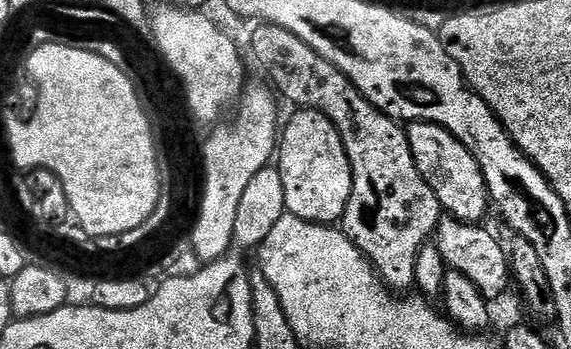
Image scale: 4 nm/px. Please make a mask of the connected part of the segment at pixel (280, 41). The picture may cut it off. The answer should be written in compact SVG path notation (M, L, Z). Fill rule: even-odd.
M259 23L254 26L255 30L251 33L251 53L255 56L255 61L261 68L267 72L266 80L277 90L280 98L288 97L295 104L295 107L305 109L315 109L318 113L323 113L333 123L333 127L337 127L337 131L341 135L341 143L345 147L345 155L349 159L349 167L353 175L353 191L349 195L349 203L345 207L345 215L341 222L341 228L347 234L347 238L362 251L363 256L370 261L375 272L378 273L384 285L392 291L407 291L415 284L415 268L417 267L417 255L421 251L423 245L428 244L434 238L435 229L439 225L441 210L437 195L433 195L433 191L429 187L429 183L425 183L425 179L421 179L421 171L417 171L417 163L413 163L413 151L409 151L409 139L407 138L407 130L400 122L388 117L386 113L382 113L377 107L373 107L373 103L366 101L361 95L361 91L357 91L357 87L351 80L347 78L337 67L333 67L333 63L329 63L329 59L325 59L317 51L313 51L313 47L309 47L309 43L305 43L301 39L297 39L297 35L293 35L293 31L285 31L285 27L280 25L269 25Z

